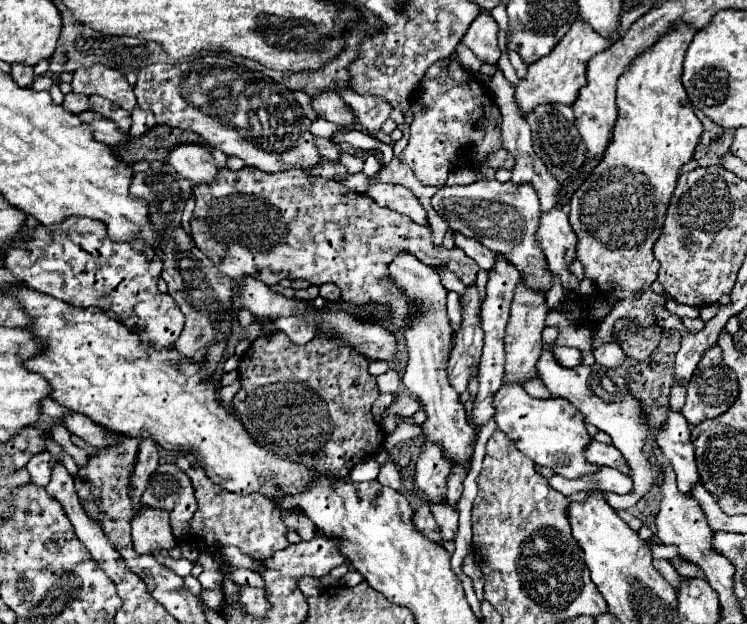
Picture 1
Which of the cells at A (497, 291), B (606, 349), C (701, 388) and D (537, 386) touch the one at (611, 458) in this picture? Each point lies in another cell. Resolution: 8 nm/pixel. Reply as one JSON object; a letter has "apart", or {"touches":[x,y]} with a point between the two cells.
{"A":"apart","B":"apart","C":"apart","D":"apart"}

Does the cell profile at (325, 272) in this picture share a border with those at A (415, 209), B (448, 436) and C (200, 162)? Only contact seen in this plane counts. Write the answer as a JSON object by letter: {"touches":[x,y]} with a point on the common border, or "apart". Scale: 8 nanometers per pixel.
{"A":{"touches":[395,211]},"B":{"touches":[400,289]},"C":{"touches":[208,183]}}

